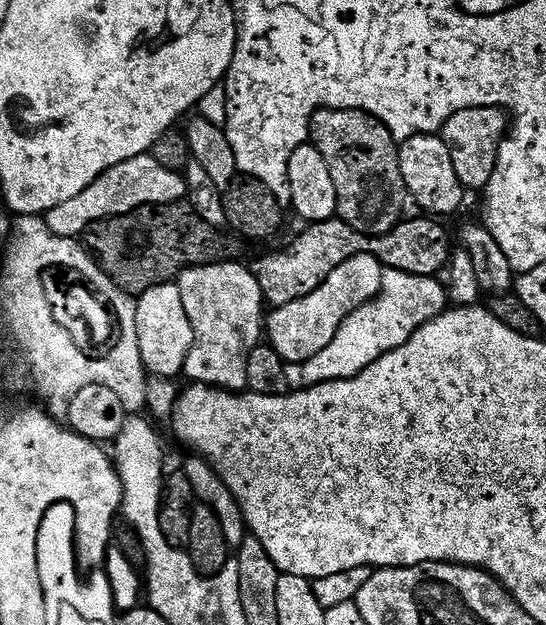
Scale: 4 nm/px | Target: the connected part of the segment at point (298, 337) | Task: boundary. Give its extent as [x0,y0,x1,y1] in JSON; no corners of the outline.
[266,255,385,366]

